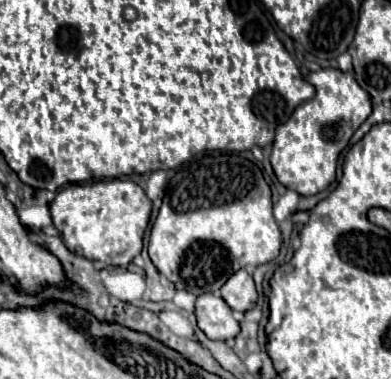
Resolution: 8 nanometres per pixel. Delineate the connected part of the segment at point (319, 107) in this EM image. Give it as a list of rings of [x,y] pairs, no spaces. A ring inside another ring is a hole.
[[[327,67],[327,69],[319,69],[319,71],[313,71],[305,77],[311,85],[315,85],[317,93],[313,99],[301,103],[293,113],[291,117],[281,123],[277,129],[275,129],[275,143],[273,143],[273,151],[271,151],[271,165],[273,165],[273,171],[277,175],[277,179],[287,187],[287,189],[293,189],[297,191],[299,195],[315,195],[319,191],[323,191],[325,187],[329,187],[329,183],[335,179],[335,173],[337,173],[337,159],[341,155],[341,151],[349,145],[349,139],[351,135],[357,131],[357,127],[369,117],[371,113],[371,97],[367,91],[363,91],[359,87],[359,83],[355,81],[353,73],[347,71],[339,71],[339,69],[333,69],[333,67]]]

